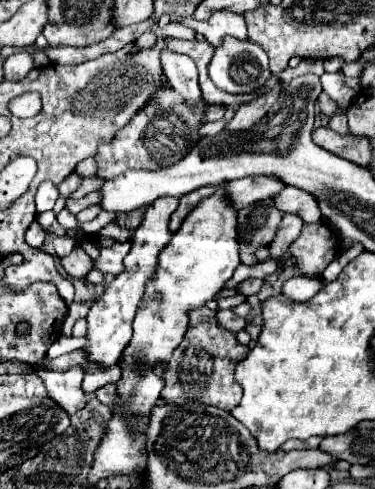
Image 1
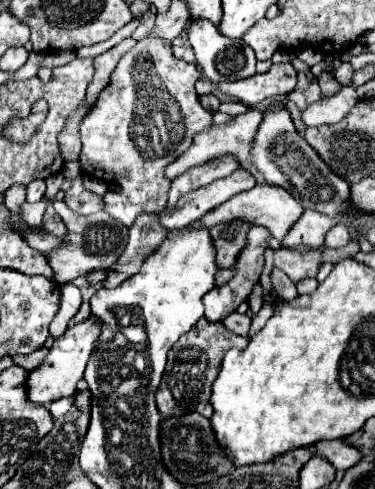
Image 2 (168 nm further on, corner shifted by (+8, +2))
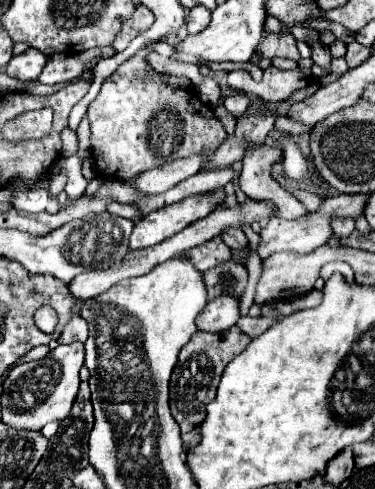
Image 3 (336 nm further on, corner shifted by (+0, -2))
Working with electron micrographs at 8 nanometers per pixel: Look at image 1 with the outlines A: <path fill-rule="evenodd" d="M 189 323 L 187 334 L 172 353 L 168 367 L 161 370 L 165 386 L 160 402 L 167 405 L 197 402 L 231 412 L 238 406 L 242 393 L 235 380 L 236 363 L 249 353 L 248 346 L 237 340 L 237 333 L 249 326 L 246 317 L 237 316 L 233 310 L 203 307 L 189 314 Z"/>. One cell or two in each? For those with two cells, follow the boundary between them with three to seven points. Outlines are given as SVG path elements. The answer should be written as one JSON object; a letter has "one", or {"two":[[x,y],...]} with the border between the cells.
{"A":{"two":[[218,311],[216,313],[218,322],[225,329],[236,333]]}}

